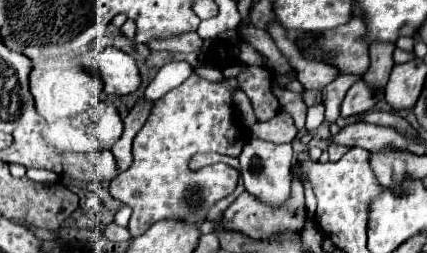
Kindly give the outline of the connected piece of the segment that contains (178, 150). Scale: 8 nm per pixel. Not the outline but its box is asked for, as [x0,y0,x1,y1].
[109,73,250,237]

